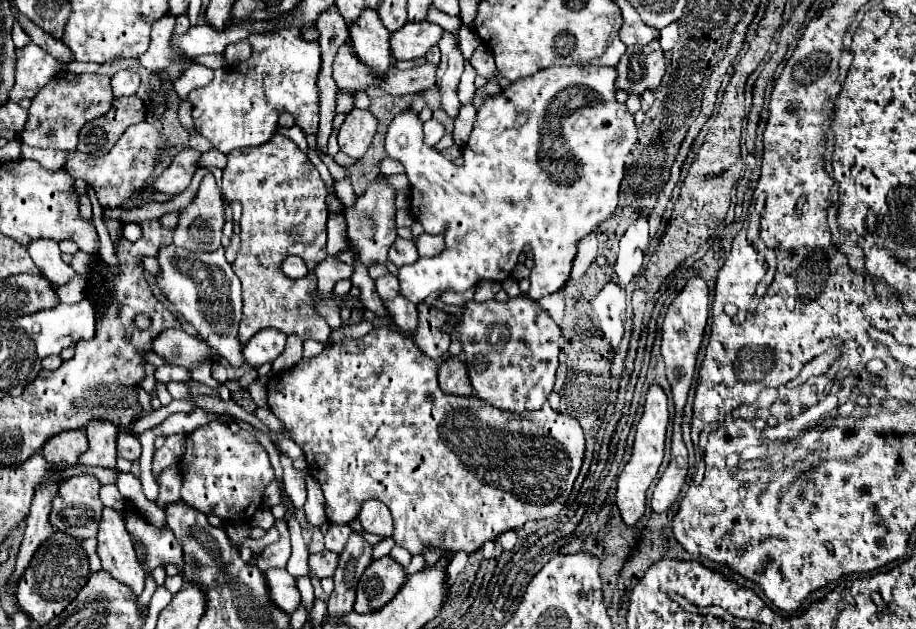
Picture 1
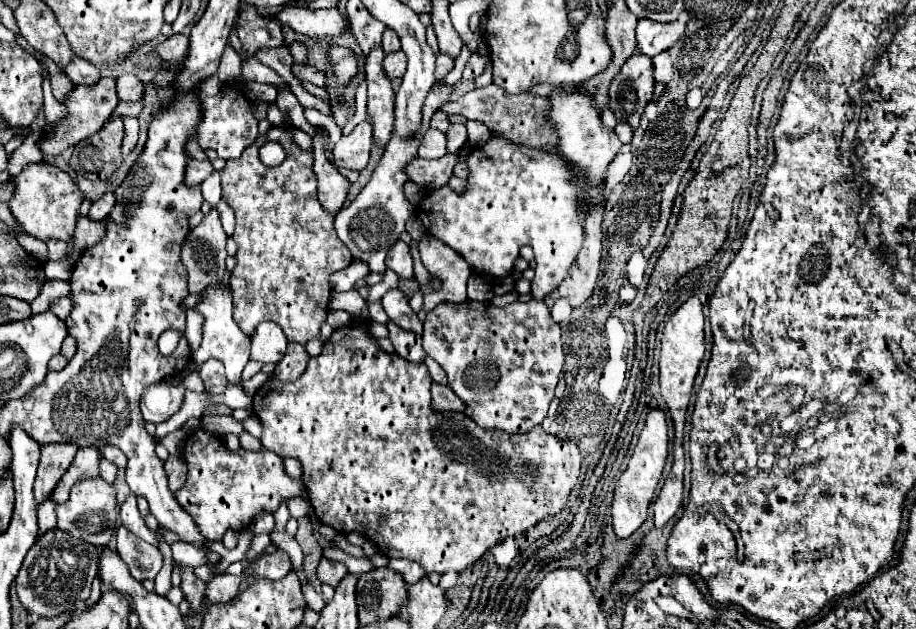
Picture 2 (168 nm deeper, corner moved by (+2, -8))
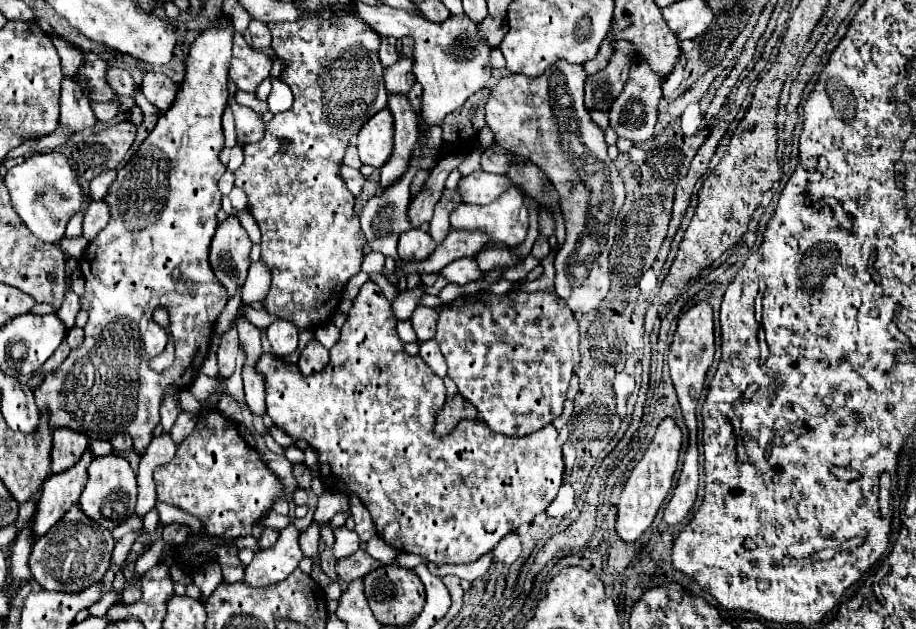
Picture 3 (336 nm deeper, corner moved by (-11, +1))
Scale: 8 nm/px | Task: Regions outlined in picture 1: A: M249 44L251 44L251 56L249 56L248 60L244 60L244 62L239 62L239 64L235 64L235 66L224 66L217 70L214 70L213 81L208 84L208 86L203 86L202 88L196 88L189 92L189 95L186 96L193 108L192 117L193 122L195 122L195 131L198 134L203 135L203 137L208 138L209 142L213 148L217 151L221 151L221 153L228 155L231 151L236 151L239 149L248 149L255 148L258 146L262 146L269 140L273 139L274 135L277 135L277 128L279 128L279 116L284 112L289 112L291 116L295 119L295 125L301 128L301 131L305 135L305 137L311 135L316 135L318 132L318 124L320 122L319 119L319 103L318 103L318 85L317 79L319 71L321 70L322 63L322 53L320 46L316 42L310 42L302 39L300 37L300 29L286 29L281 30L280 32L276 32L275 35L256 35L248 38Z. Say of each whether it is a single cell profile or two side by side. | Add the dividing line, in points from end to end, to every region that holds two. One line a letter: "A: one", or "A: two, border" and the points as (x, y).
A: one

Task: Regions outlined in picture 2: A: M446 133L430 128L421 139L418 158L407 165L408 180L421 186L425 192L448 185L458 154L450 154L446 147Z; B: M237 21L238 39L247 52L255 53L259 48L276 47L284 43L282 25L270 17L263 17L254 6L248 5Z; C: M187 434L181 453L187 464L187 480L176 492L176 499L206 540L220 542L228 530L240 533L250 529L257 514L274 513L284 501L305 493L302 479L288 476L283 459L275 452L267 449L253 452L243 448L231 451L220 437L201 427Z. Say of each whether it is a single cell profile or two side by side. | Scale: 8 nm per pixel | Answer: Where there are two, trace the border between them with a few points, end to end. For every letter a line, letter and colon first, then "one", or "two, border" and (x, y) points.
A: two, border (447, 154), (436, 158), (418, 157)
B: one
C: one

